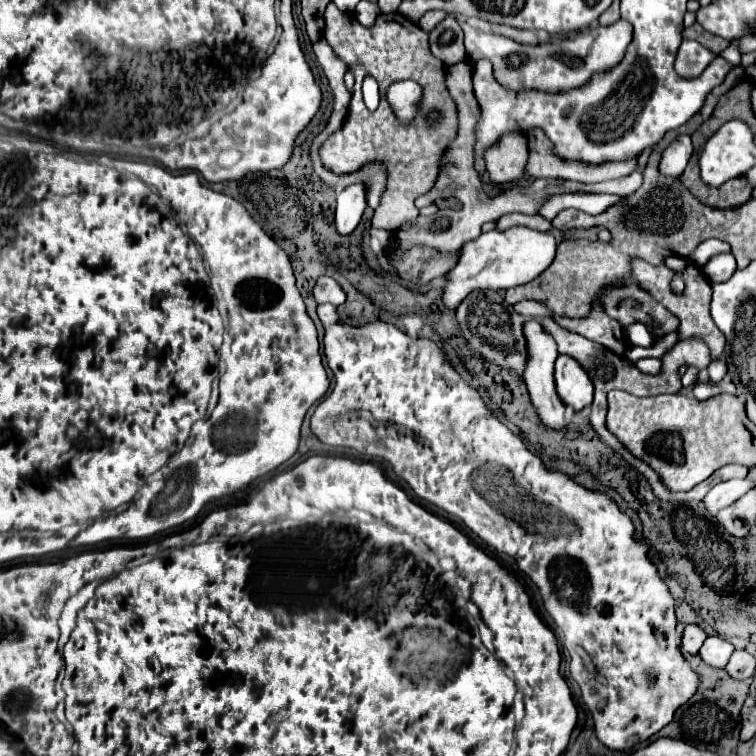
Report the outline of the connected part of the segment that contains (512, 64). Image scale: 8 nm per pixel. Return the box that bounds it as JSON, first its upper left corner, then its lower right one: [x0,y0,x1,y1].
[462,20,632,94]

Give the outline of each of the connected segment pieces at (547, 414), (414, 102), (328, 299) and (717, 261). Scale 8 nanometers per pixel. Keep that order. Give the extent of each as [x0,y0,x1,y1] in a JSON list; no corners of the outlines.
[[524,320,566,430],[386,80,422,122],[314,276,346,306],[702,254,736,284]]

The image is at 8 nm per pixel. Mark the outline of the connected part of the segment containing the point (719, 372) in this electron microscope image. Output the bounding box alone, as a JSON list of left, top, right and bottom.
[706,360,726,382]

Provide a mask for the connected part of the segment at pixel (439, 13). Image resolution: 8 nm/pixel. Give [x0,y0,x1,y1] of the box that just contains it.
[416,10,446,32]

